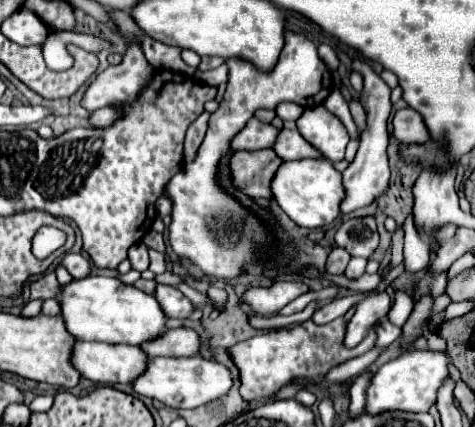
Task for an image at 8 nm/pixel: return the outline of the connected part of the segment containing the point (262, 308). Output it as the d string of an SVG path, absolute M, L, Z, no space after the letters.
M276 280L268 288L250 288L242 300L246 300L256 314L272 316L308 291L309 287L303 282Z

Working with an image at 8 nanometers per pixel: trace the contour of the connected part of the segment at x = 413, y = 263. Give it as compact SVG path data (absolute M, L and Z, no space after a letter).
M412 216L404 222L406 238L404 238L404 268L406 272L420 272L426 268L426 246L418 246L418 230L414 228Z

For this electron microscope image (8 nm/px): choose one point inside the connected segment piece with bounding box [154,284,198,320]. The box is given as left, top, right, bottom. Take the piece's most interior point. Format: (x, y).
(176, 305)

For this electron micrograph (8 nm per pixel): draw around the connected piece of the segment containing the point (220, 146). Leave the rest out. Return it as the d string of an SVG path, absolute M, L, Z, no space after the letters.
M286 32L284 54L270 74L258 72L246 60L228 60L228 88L220 102L220 108L210 116L208 132L196 158L184 164L182 170L166 184L166 194L172 198L172 222L170 222L170 244L180 258L188 258L204 274L232 280L246 274L248 266L264 262L270 266L280 256L280 244L266 220L256 212L240 204L222 182L218 180L220 162L230 154L230 140L246 126L258 108L272 110L280 102L296 102L302 108L314 108L332 92L330 68L318 58L316 46L300 36Z

